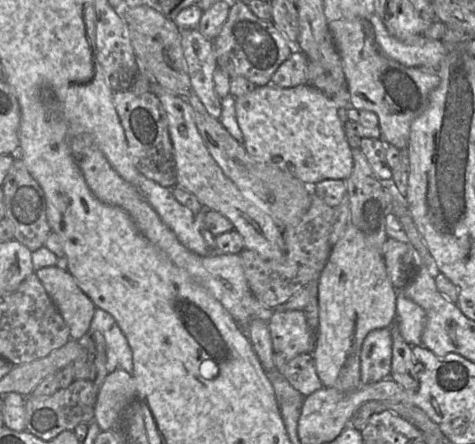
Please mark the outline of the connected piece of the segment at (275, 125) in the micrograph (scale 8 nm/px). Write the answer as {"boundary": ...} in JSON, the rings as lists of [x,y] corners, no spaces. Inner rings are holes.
{"boundary":[[[267,84],[257,87],[252,92],[236,98],[235,113],[243,134],[242,145],[253,158],[275,165],[310,187],[327,179],[346,180],[351,174],[354,163],[352,148],[338,109],[331,97],[312,85],[279,88]]]}

